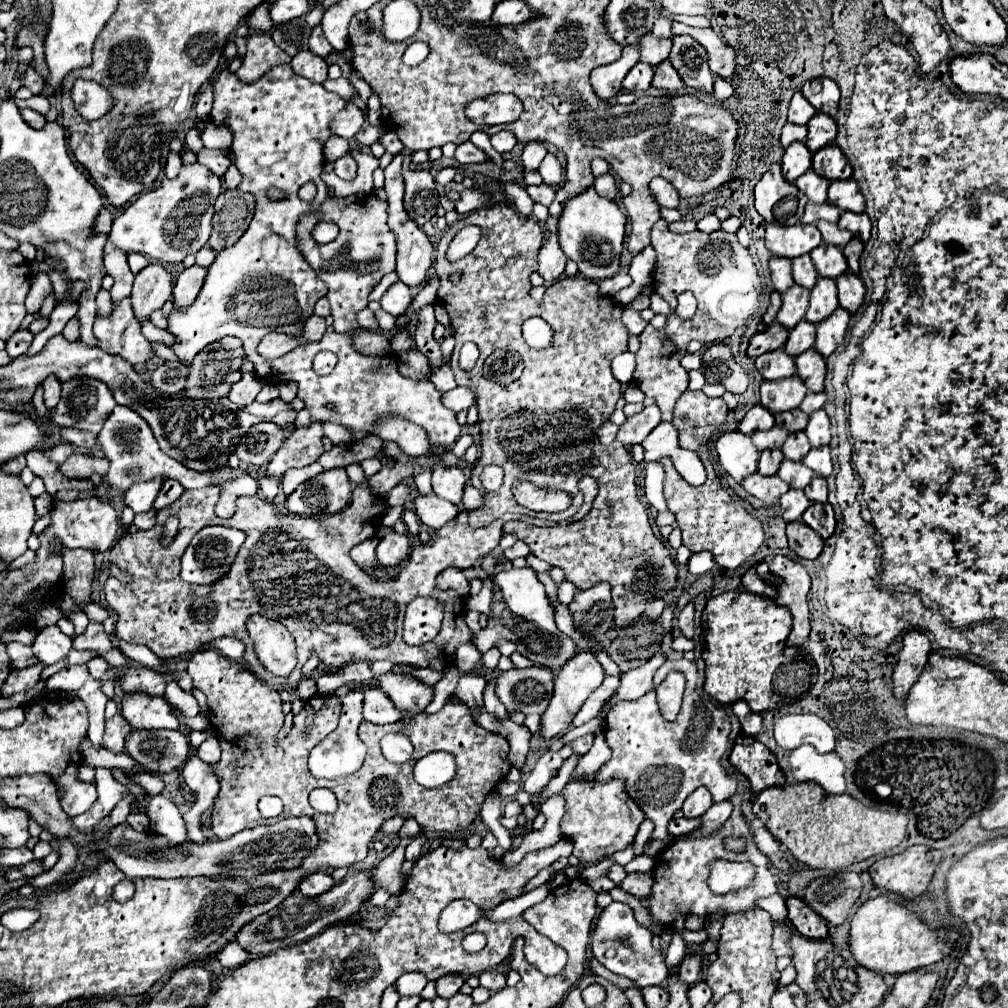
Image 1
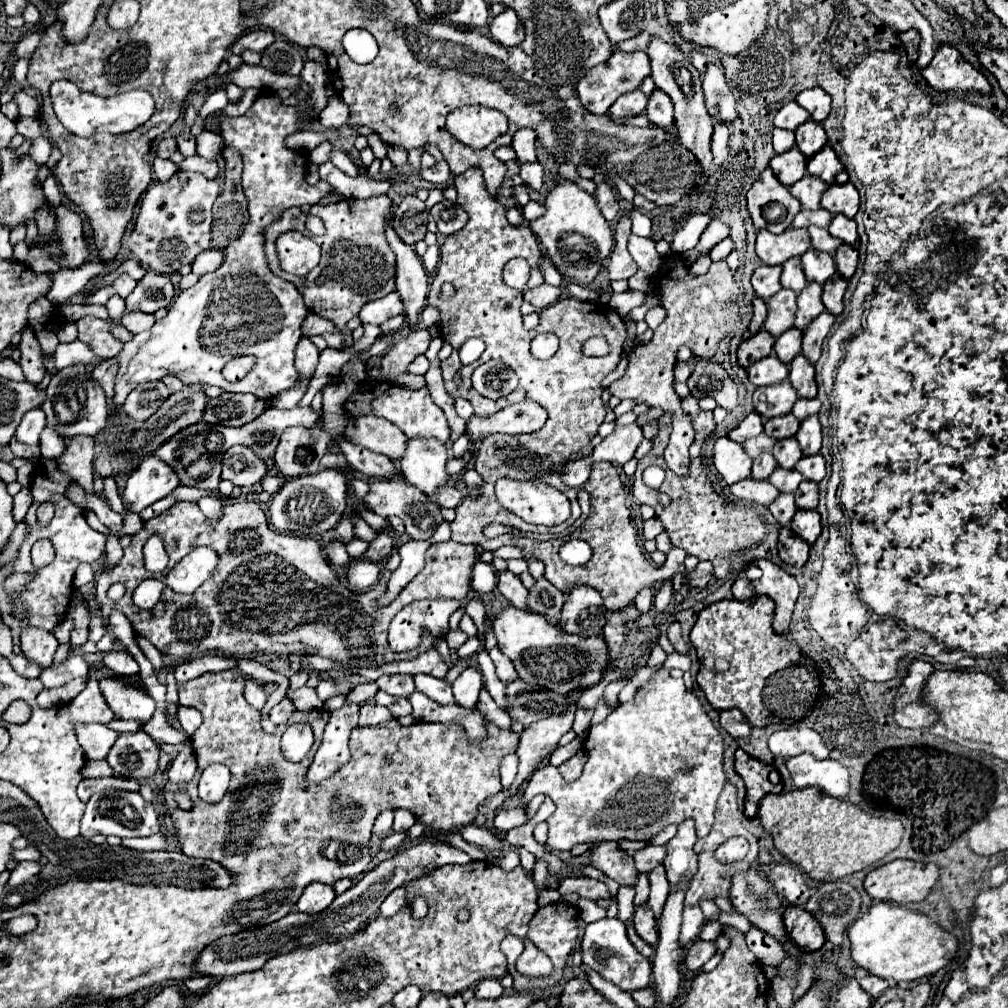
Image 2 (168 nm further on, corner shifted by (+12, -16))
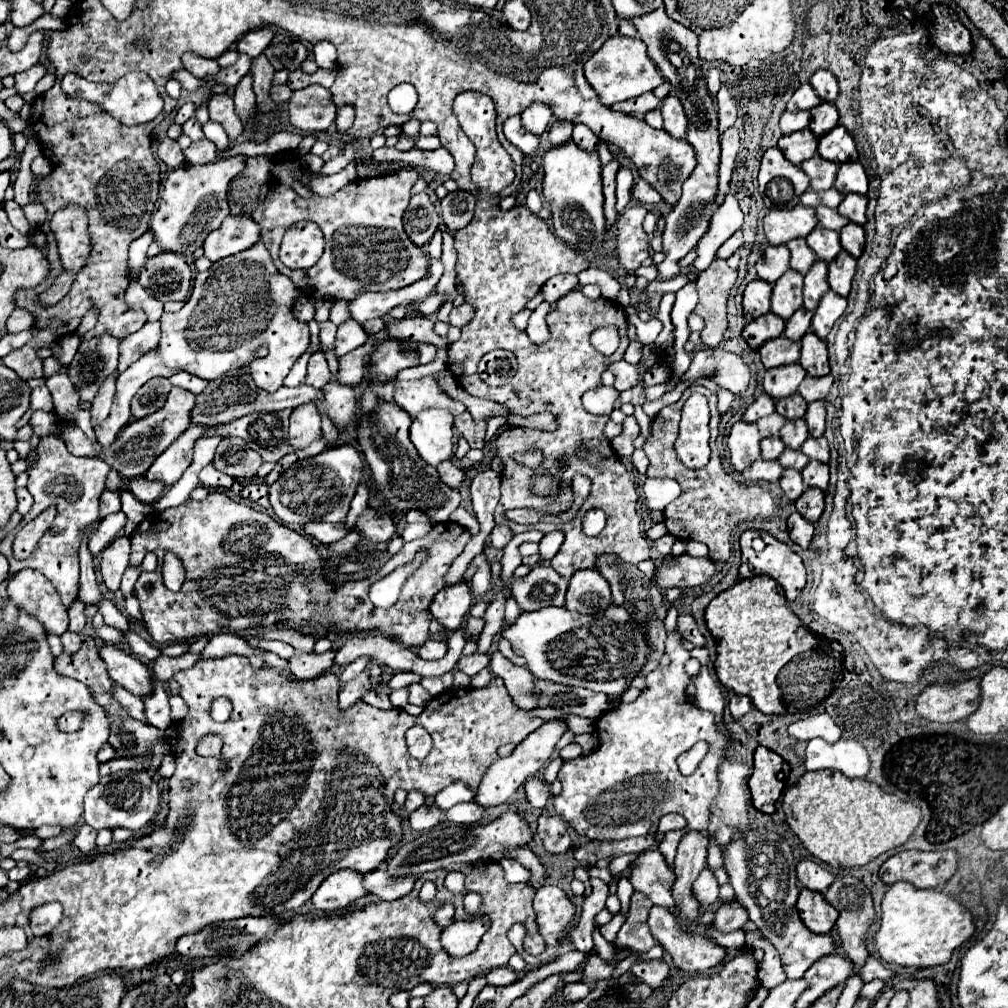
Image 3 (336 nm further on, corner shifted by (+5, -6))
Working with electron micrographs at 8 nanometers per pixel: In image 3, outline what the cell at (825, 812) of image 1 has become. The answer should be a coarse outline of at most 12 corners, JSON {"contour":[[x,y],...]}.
{"contour":[[805,772],[783,812],[833,868],[905,844],[915,804],[865,778]]}

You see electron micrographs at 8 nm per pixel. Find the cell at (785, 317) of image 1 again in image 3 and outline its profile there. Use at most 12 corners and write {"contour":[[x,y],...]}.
{"contour":[[785,272],[773,286],[771,312],[785,322],[803,306],[803,276]]}

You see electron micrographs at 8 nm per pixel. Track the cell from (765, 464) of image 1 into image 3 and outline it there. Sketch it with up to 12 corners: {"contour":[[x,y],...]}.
{"contour":[[779,436],[761,440],[761,458],[777,460],[785,444]]}

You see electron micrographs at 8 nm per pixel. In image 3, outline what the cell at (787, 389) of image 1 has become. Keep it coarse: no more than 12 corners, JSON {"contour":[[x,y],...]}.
{"contour":[[799,362],[765,372],[763,388],[773,400],[797,394],[807,372]]}

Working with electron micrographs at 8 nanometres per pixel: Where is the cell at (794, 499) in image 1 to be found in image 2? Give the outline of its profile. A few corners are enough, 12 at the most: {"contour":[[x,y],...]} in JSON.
{"contour":[[780,494],[770,506],[780,526],[796,514],[794,494]]}

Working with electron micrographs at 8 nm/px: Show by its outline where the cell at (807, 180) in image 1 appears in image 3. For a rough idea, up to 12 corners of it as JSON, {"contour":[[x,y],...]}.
{"contour":[[819,158],[803,162],[815,192],[833,188],[837,166]]}

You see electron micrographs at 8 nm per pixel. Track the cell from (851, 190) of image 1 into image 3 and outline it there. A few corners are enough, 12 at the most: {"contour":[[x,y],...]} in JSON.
{"contour":[[859,162],[841,164],[835,188],[867,194],[867,174]]}

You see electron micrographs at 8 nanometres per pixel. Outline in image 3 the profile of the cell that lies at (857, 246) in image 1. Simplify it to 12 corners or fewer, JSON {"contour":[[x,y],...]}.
{"contour":[[847,224],[841,232],[841,246],[859,258],[865,244],[863,226]]}

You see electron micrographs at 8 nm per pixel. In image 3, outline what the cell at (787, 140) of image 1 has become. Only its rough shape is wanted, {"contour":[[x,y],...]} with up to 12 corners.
{"contour":[[783,112],[781,130],[793,134],[809,126],[809,112]]}

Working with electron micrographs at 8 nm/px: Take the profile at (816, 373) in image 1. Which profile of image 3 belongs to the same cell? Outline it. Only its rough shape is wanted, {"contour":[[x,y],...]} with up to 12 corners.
{"contour":[[801,338],[799,364],[813,378],[829,374],[827,344]]}

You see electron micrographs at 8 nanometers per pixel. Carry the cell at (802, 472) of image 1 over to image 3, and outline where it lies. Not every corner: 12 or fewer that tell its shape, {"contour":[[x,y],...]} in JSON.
{"contour":[[785,450],[779,456],[783,468],[803,470],[809,458],[801,450]]}

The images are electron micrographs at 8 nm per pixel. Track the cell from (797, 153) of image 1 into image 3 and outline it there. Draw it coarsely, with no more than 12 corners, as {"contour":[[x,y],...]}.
{"contour":[[809,128],[783,136],[777,148],[799,166],[817,154]]}

